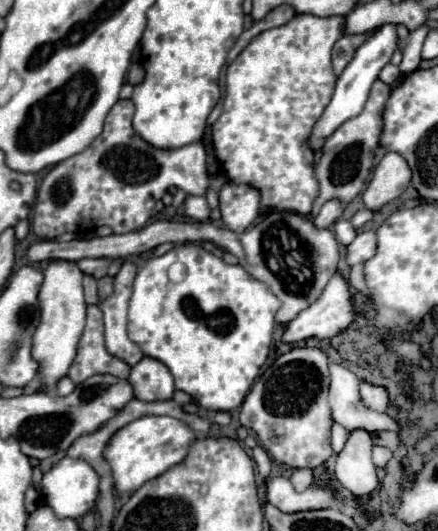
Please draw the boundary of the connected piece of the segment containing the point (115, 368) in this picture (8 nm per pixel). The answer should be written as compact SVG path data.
M87 306L87 324L85 332L81 336L77 356L71 364L69 376L75 384L81 384L85 378L93 374L113 374L117 378L127 378L131 368L121 362L119 358L113 358L105 350L103 340L103 314L99 306Z

